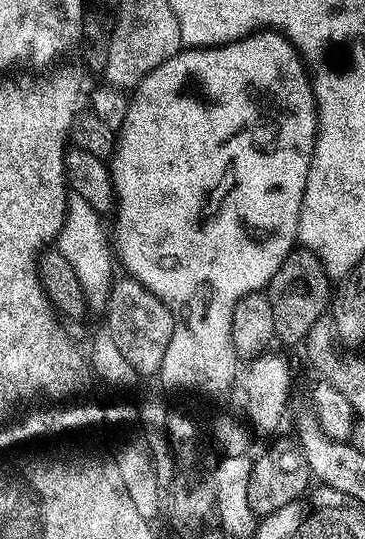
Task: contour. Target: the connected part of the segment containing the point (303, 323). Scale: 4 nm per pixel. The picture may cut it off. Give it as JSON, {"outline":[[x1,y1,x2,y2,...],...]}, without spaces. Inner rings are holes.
{"outline":[[295,248,284,264,280,264,264,293,272,308,273,337,286,346,294,346,297,342,299,345,305,343,308,332,312,332,312,324,316,324,316,320,329,311,332,279,326,275,324,264,311,250]]}

